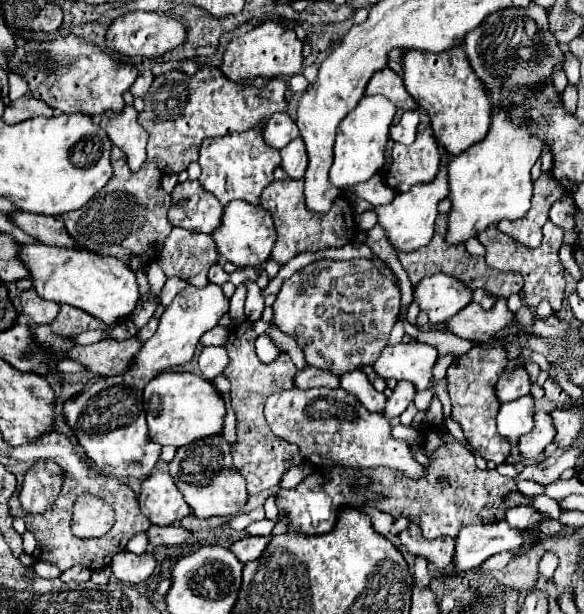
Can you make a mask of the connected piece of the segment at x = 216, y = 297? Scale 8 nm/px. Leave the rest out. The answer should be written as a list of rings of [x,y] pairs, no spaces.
[[[208,284],[206,288],[186,286],[170,306],[166,306],[156,334],[146,340],[140,352],[134,354],[128,370],[118,376],[98,376],[88,380],[88,388],[66,400],[62,416],[76,434],[86,456],[96,464],[104,476],[112,478],[146,478],[160,458],[160,444],[152,444],[146,428],[146,414],[142,408],[142,390],[166,368],[188,364],[194,356],[200,336],[214,328],[228,312],[228,298],[222,288]]]

